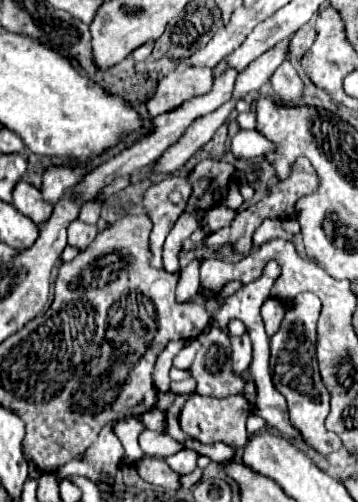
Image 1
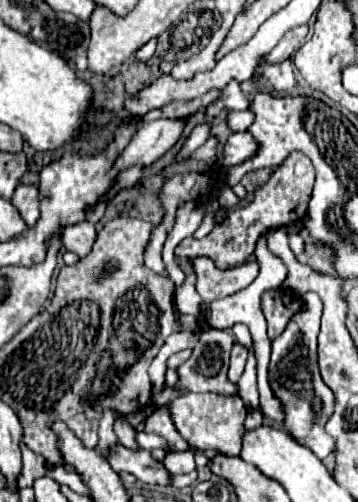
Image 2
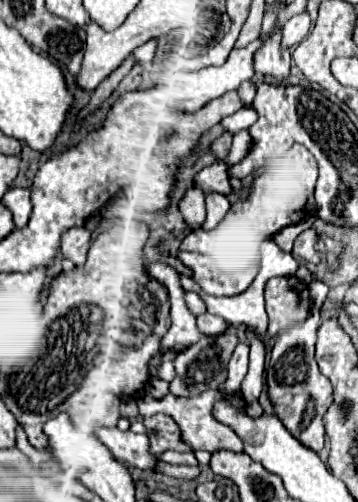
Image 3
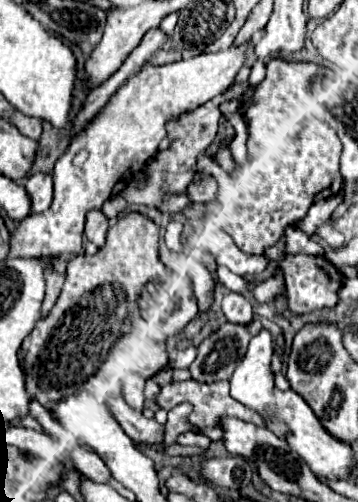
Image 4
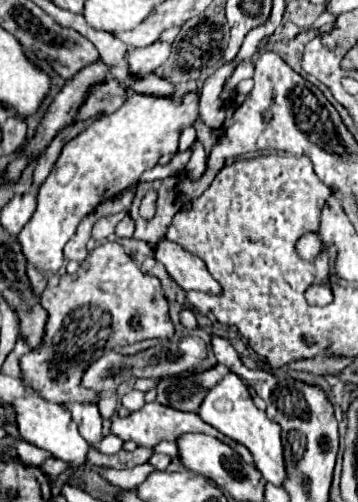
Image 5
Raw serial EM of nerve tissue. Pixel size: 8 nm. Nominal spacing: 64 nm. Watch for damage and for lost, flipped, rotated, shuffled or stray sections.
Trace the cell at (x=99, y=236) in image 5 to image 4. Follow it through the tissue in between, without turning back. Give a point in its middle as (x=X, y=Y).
(x=114, y=208)

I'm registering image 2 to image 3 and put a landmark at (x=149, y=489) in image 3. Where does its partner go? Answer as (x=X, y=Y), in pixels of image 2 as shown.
(x=145, y=499)

